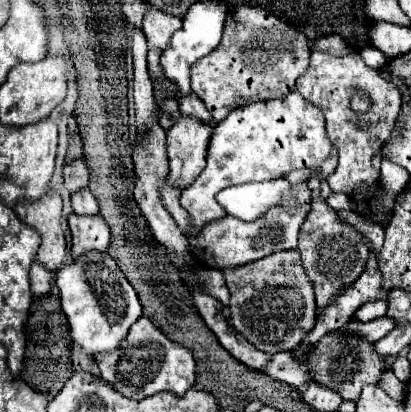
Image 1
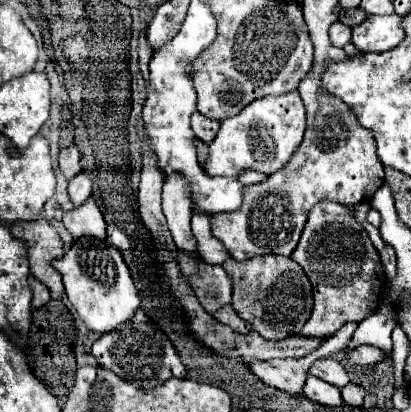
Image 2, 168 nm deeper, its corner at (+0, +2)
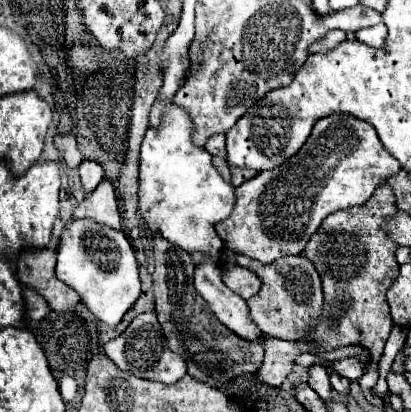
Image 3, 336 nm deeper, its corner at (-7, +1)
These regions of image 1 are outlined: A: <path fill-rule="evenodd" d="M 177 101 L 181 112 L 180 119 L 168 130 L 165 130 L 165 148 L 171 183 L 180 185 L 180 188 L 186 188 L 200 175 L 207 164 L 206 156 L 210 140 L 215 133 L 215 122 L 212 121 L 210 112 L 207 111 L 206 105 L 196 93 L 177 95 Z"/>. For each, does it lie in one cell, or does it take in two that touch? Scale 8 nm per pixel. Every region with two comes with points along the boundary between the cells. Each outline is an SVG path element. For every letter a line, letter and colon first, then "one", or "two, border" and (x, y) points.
A: two, border (181, 115), (194, 115), (204, 120), (211, 120)

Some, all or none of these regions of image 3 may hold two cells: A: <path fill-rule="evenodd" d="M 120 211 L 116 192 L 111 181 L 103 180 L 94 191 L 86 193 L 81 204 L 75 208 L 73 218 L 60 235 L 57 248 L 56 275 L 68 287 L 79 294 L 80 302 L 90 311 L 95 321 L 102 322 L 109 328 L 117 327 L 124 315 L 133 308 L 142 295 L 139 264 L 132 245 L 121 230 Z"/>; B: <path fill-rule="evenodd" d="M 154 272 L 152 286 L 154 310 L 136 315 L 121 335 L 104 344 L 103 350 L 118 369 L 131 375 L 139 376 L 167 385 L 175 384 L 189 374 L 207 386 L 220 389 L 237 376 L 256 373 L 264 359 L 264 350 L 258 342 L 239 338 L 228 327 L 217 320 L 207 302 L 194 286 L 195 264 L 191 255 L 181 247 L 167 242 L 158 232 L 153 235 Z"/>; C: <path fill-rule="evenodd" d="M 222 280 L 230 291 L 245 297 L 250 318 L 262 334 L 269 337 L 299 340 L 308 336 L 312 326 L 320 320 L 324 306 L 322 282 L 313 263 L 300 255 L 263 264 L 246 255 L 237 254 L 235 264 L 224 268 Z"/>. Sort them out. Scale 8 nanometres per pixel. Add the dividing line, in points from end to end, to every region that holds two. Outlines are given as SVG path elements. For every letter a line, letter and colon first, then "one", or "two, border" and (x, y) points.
A: two, border (72, 219), (91, 218), (96, 222), (120, 230)
B: two, border (154, 309), (167, 345), (183, 360), (187, 373)
C: two, border (235, 264), (248, 268), (259, 279), (258, 290), (245, 297)

